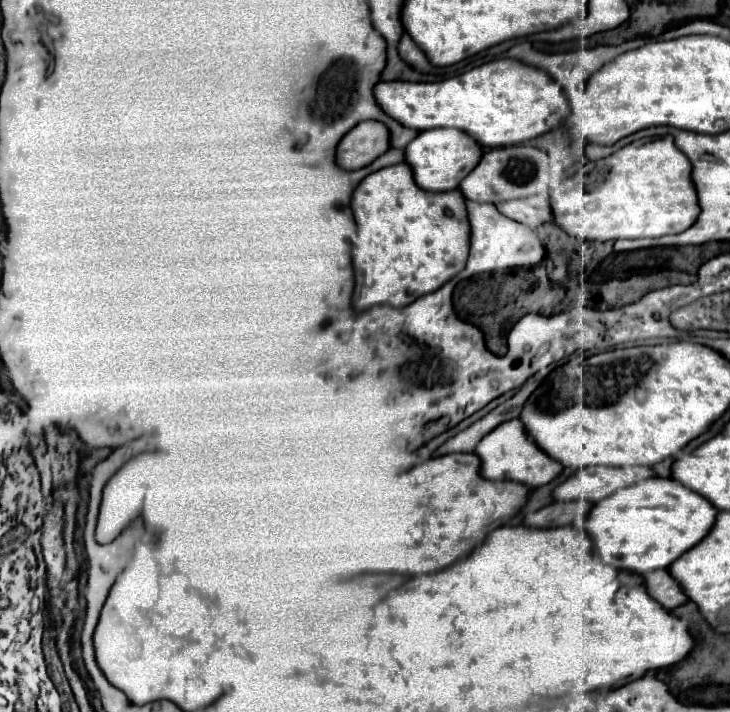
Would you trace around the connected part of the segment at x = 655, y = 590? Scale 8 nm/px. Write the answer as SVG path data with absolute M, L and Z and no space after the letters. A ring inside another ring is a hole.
M652 570L652 572L646 572L644 578L646 578L646 588L650 596L654 596L660 604L664 604L664 608L672 610L688 602L688 596L682 592L680 584L672 578L668 570Z

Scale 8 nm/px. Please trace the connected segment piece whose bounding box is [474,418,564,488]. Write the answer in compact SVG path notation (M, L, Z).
M520 418L502 422L500 426L496 426L488 436L484 436L480 440L480 444L476 446L474 452L482 460L482 476L484 478L488 478L488 480L514 480L514 482L528 484L530 488L538 488L538 486L552 482L564 468L558 460L550 458L546 452L542 452L538 448L538 444L526 434L526 428Z

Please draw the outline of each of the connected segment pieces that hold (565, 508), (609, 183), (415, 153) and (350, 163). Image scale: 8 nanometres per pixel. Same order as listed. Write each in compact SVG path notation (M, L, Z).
M574 500L574 502L552 502L550 506L540 508L534 514L528 514L524 524L532 528L556 528L572 524L576 518L586 518L592 504L588 500Z
M674 136L642 138L608 158L578 170L550 190L554 224L582 240L660 238L688 230L700 214L692 166L674 144Z
M434 128L420 132L416 140L406 146L406 162L412 166L414 180L422 190L446 192L460 186L460 182L478 166L482 158L482 146L464 130L456 128Z
M366 120L354 126L338 146L338 164L346 170L358 170L390 148L390 130L378 120Z

